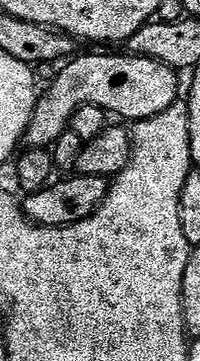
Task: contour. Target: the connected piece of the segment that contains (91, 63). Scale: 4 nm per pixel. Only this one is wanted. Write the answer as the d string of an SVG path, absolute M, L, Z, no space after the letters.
M116 51L92 52L96 53L73 56L63 66L65 69L49 83L48 90L39 94L24 132L23 144L28 149L47 150L55 146L57 139L68 129L68 120L74 111L87 105L96 105L113 118L125 117L128 123L135 123L156 117L178 100L177 70L149 57L119 57Z

